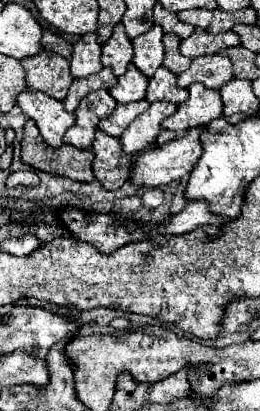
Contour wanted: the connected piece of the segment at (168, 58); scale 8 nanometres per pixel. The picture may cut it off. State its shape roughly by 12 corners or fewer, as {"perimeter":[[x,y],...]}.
{"perimeter":[[175,33],[163,37],[163,67],[175,75],[187,71],[191,59],[181,55]]}

